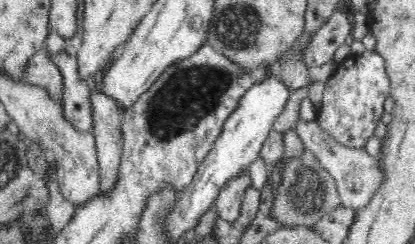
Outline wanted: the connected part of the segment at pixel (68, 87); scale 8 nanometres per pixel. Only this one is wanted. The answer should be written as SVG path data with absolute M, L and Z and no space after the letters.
M45 49L44 51L48 53L48 57L56 64L56 68L58 68L60 74L62 74L62 102L65 116L68 118L68 121L72 122L73 127L79 131L92 132L93 115L90 99L92 84L80 78L75 56L68 55L66 51L61 51L57 54L50 53Z

